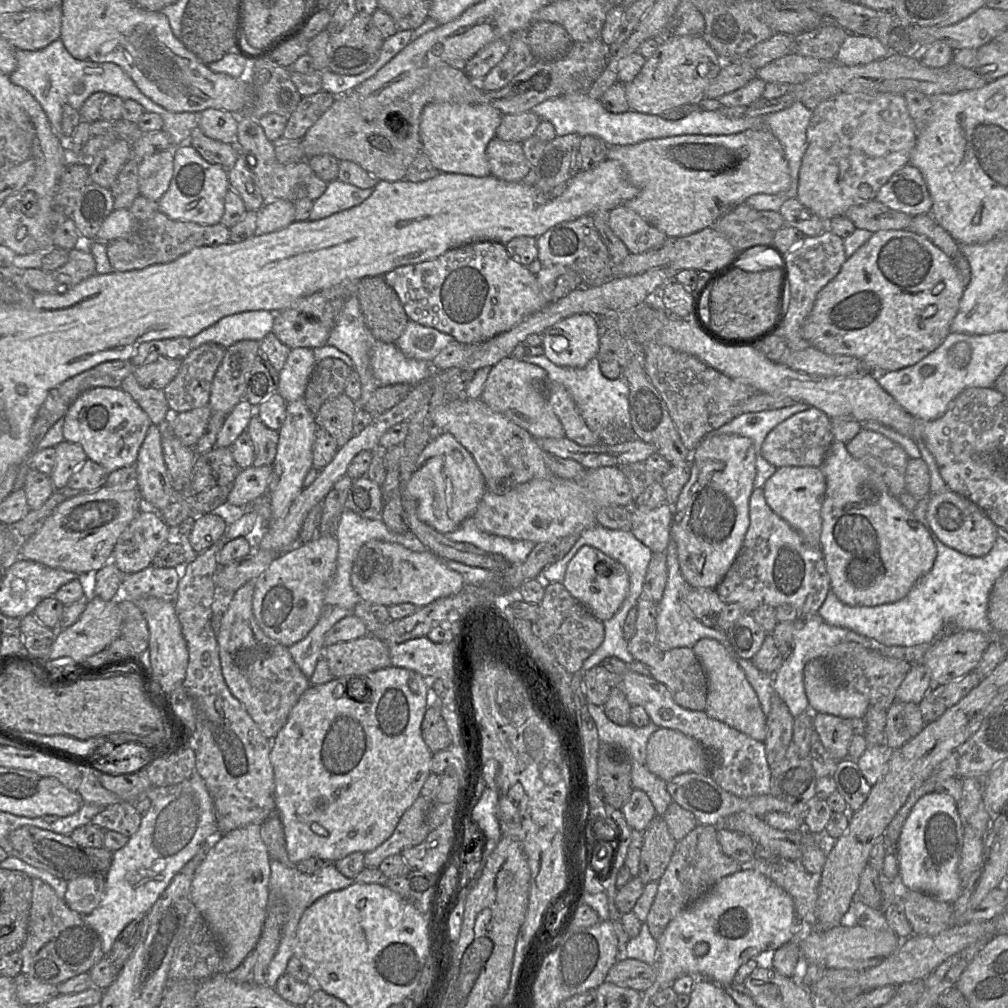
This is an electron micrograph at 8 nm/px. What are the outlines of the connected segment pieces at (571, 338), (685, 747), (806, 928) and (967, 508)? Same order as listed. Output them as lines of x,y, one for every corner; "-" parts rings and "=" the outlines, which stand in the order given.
575,314
546,329
544,355
558,366
583,368
599,350
600,321
592,314
=
659,728
649,738
646,748
646,765
652,774
665,782
669,782
675,776
688,772
709,774
713,765
713,757
695,739
677,730
=
799,922
792,938
775,951
773,969
781,975
792,978
798,959
801,957
801,941
811,932
811,924
=
950,490
929,494
928,497
927,520
943,544
973,557
982,557
991,551
998,538
998,527
976,504

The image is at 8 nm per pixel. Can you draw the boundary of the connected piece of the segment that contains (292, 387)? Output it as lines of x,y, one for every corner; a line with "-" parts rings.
291,349
284,367
279,372
277,392
286,402
304,397
307,383
316,364
313,349

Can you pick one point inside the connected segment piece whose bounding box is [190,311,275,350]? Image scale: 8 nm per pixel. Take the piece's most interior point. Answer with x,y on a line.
252,325

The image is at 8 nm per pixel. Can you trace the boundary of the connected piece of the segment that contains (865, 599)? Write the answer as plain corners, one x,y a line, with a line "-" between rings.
833,441
824,462
821,466
826,479
826,492
821,508
822,531
820,536
820,548
825,558
827,572
830,577
830,590
845,604
851,606
877,606
886,603
894,603
903,599
916,582
927,574
935,562
937,556
936,546
926,528
915,518
913,513
907,510
898,497
890,494
883,478
871,470
868,466
855,459
847,450
846,443

